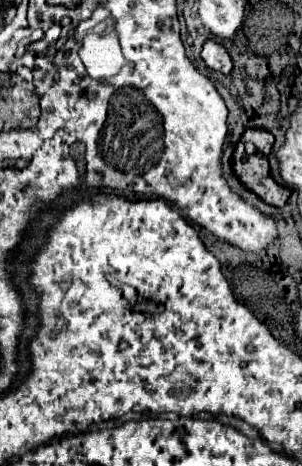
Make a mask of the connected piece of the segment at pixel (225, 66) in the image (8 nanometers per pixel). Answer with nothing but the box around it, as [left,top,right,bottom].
[202,40,232,74]

